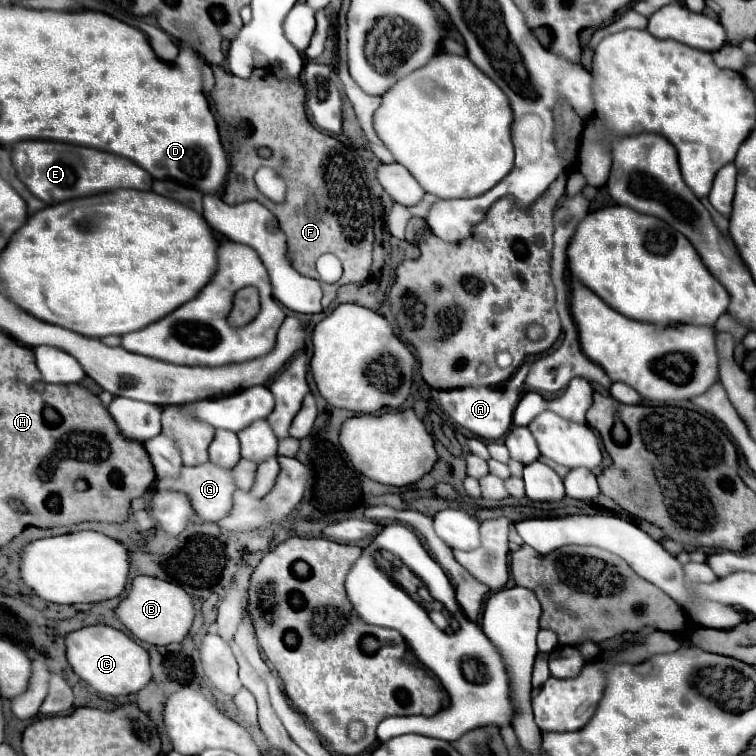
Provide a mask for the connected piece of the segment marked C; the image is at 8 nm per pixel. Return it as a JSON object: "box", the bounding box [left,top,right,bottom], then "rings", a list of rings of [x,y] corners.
{"box":[65,625,151,695],"rings":[[[91,625],[79,631],[73,631],[65,637],[67,645],[67,661],[73,673],[89,683],[101,695],[129,695],[137,693],[151,681],[149,655],[125,633],[107,627],[107,625]]]}

